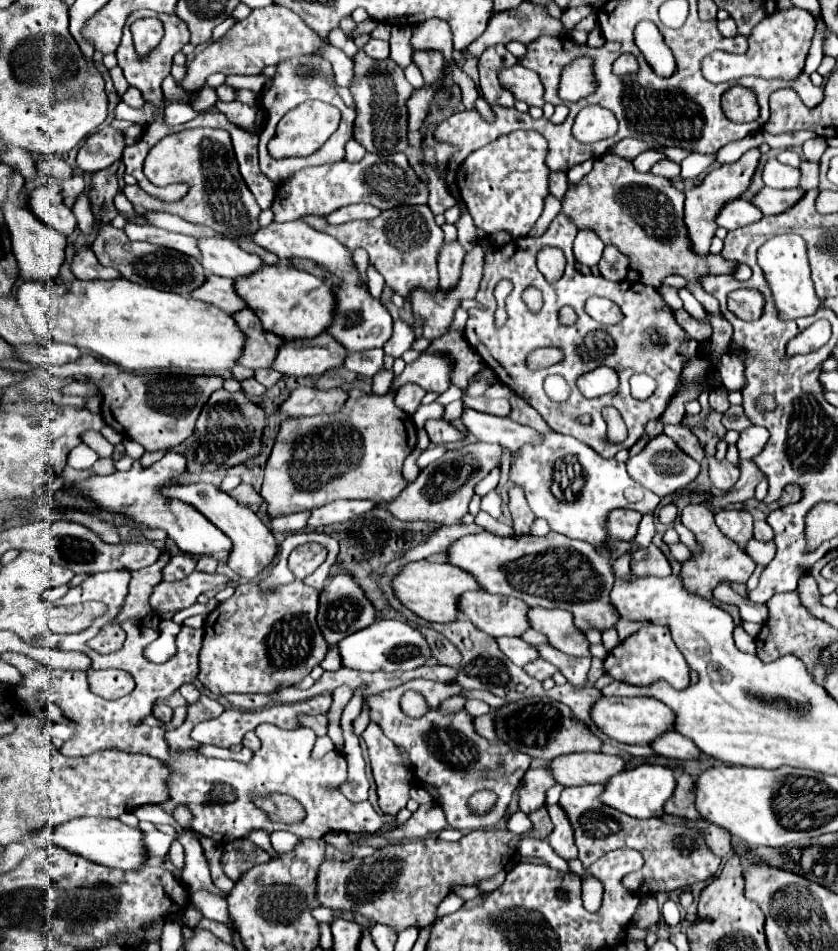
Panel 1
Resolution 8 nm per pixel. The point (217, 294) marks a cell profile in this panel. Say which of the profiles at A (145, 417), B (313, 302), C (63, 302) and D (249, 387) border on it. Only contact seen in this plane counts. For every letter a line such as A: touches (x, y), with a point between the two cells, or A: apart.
A: apart
B: touches (239, 294)
C: touches (211, 304)
D: apart

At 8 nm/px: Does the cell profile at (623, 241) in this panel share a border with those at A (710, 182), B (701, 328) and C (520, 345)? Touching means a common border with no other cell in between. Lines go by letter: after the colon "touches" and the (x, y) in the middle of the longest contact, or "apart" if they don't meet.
A: touches (687, 229)
B: touches (711, 327)
C: touches (571, 219)

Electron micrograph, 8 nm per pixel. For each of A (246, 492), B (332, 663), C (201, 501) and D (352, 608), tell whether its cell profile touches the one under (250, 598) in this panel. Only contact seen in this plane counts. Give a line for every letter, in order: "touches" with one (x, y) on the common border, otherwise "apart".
A: apart
B: touches (325, 656)
C: touches (249, 580)
D: touches (317, 622)

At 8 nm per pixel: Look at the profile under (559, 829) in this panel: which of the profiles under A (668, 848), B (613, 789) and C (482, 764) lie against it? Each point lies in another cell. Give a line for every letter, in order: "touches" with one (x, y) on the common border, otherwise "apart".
A: touches (571, 827)
B: apart
C: apart

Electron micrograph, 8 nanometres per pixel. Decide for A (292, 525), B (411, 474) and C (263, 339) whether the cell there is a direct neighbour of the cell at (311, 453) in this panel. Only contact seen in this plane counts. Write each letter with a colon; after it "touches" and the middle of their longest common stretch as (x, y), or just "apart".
A: touches (290, 513)
B: touches (402, 467)
C: apart

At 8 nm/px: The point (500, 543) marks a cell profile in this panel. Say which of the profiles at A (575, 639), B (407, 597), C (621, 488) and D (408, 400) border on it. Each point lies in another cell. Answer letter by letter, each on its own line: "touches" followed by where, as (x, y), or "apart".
A: touches (564, 610)
B: touches (468, 572)
C: touches (577, 539)
D: apart

